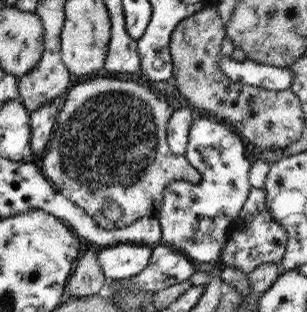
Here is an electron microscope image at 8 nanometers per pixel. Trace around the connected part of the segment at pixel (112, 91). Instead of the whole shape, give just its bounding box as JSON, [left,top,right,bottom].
[40,76,201,230]

